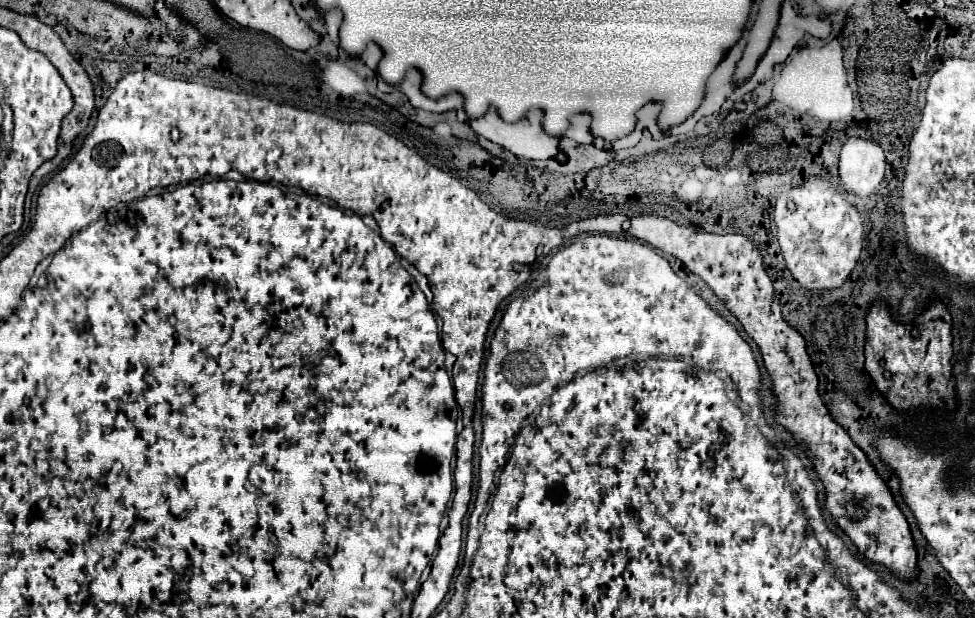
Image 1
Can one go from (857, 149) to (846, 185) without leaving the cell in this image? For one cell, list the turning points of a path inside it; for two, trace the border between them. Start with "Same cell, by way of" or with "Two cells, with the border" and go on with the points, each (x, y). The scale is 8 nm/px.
Same cell, by way of (856, 168)

